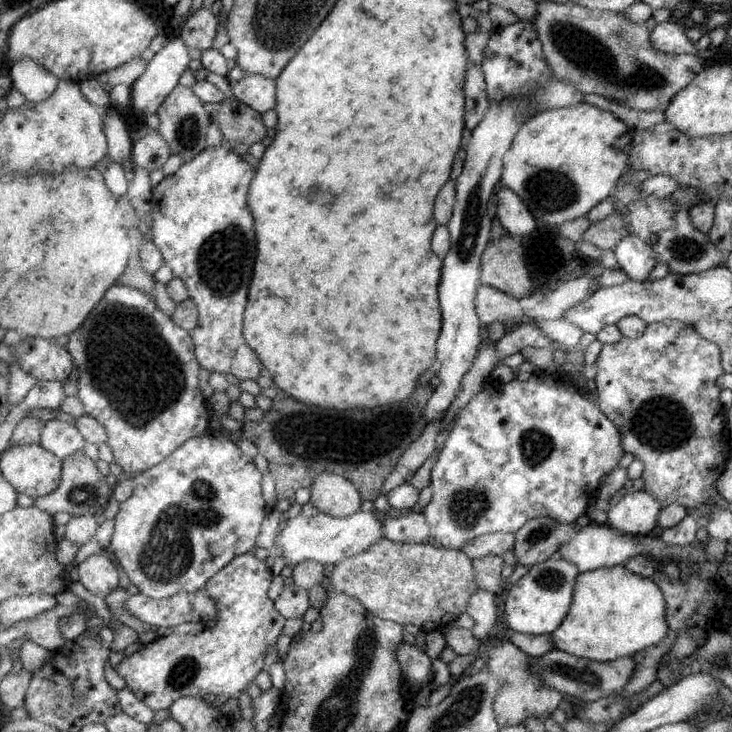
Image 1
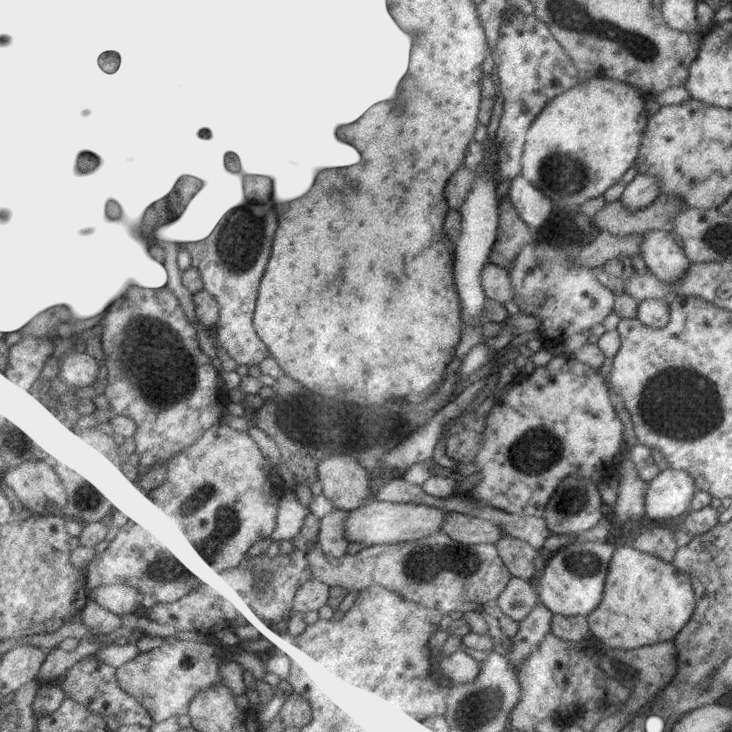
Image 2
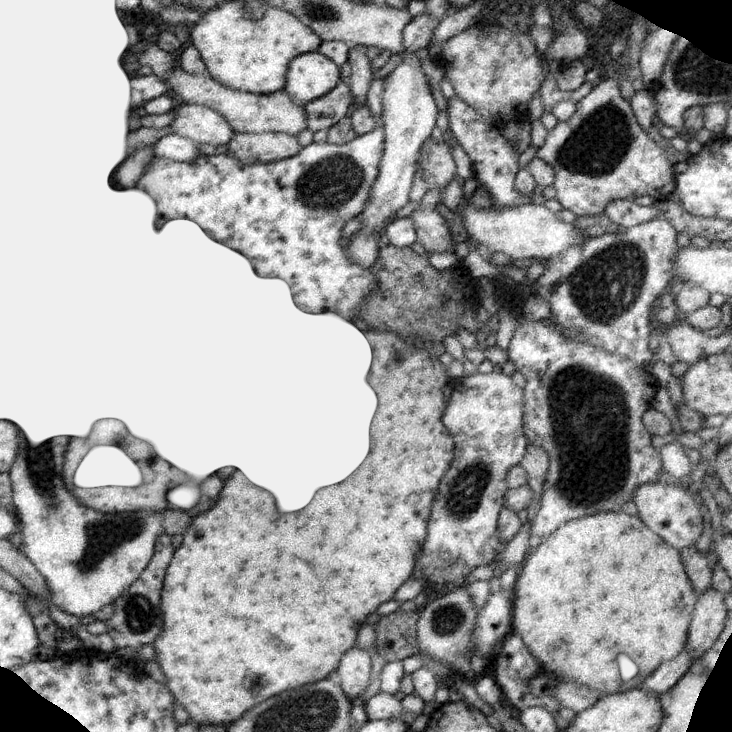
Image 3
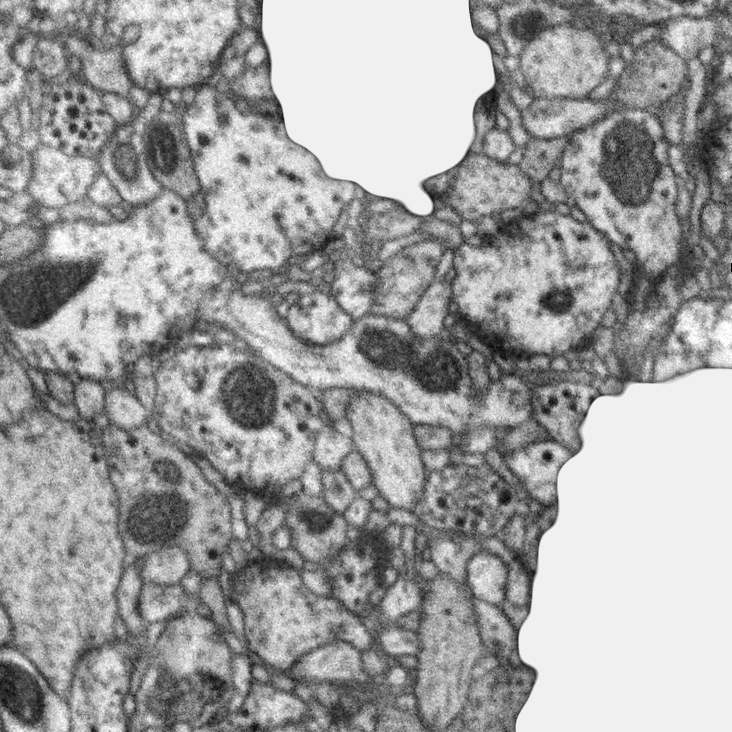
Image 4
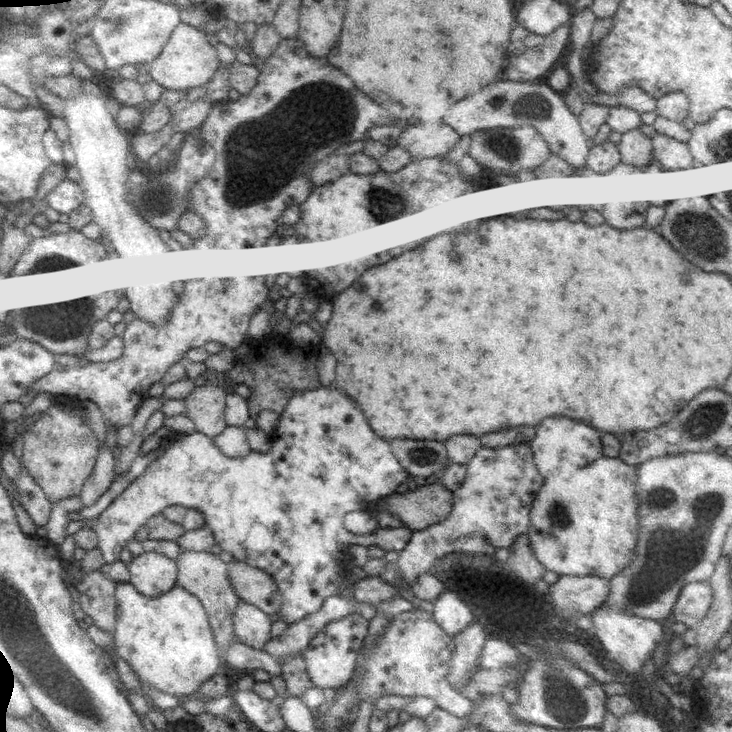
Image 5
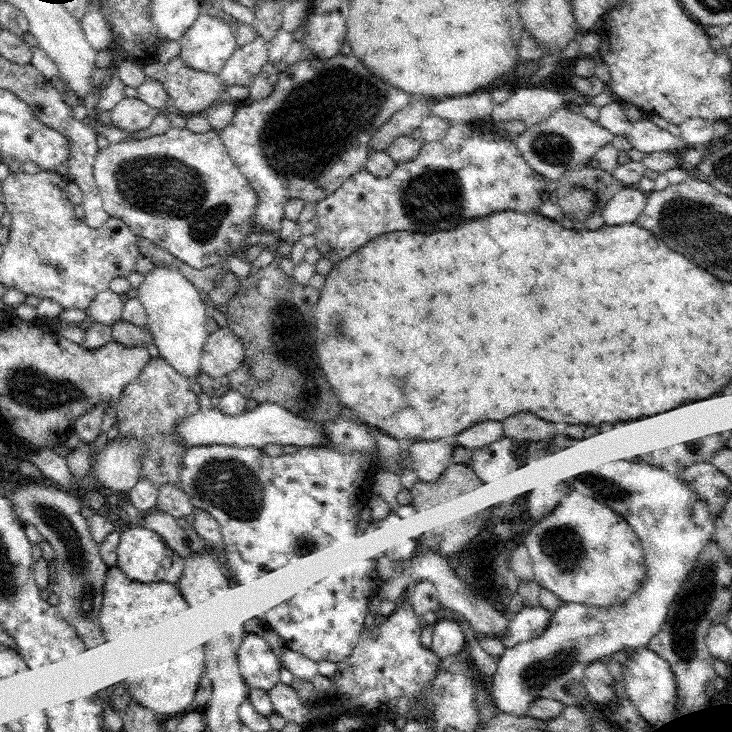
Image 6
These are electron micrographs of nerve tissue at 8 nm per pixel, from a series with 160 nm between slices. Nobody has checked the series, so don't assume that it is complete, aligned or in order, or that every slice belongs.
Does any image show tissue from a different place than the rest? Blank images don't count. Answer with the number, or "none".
4

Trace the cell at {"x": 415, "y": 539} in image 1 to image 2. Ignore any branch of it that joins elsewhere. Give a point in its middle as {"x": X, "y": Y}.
{"x": 470, "y": 531}

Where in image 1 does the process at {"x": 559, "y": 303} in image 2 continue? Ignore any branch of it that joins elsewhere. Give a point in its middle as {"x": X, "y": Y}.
{"x": 715, "y": 295}

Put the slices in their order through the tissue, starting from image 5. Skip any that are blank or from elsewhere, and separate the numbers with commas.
5, 3, 6, 1, 2

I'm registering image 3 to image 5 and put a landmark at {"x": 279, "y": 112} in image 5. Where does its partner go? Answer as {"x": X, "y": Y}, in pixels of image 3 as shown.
{"x": 618, "y": 431}

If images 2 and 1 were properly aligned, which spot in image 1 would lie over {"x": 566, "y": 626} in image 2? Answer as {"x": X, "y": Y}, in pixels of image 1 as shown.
{"x": 539, "y": 645}

